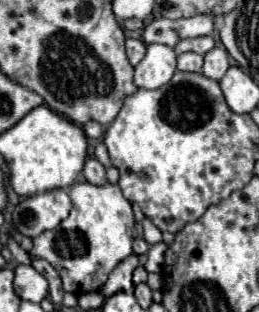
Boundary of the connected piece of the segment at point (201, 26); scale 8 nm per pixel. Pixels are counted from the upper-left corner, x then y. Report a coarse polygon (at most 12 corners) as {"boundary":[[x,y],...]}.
{"boundary":[[212,16],[158,18],[144,28],[146,44],[176,46],[208,36]]}

